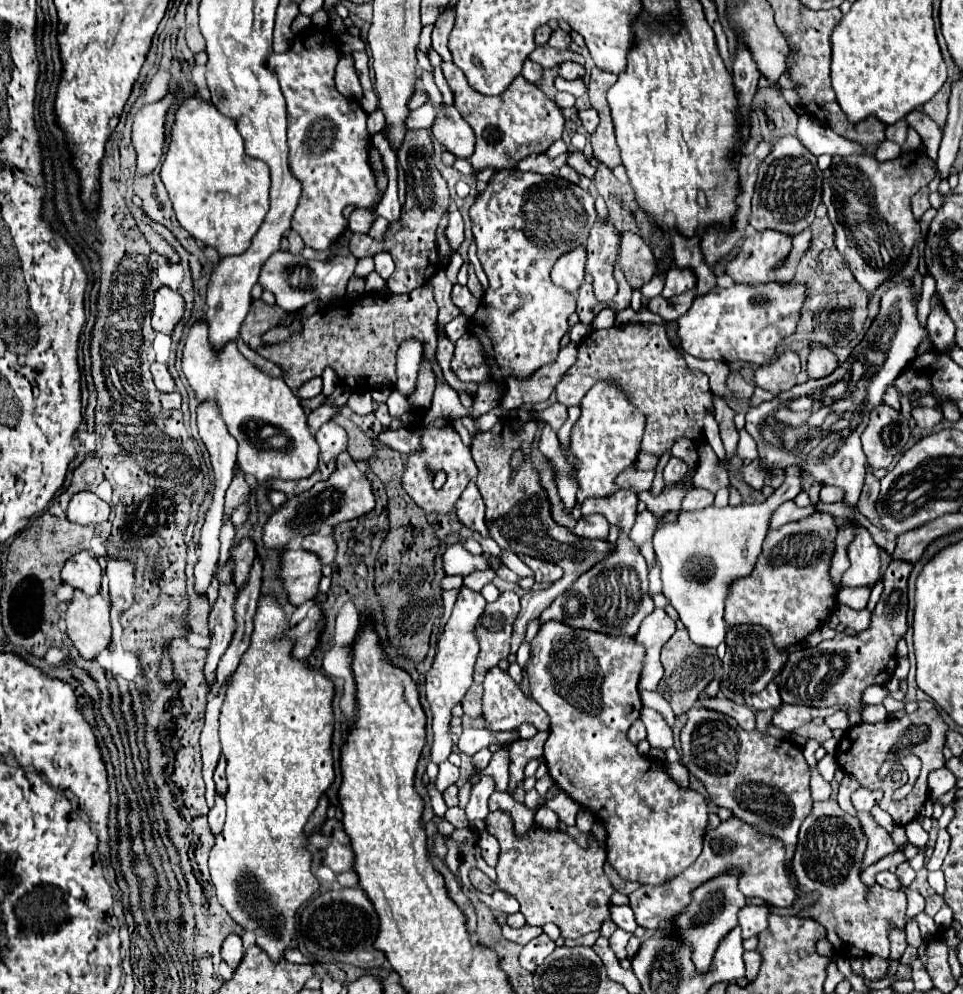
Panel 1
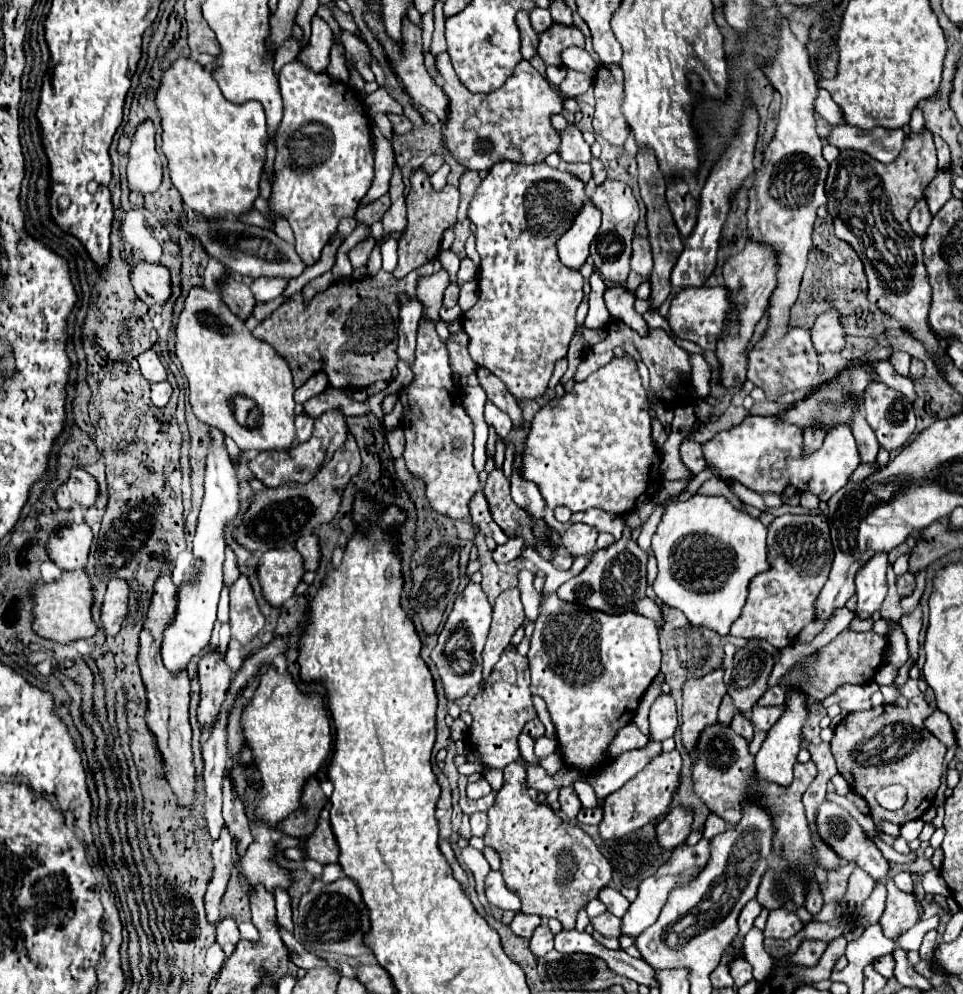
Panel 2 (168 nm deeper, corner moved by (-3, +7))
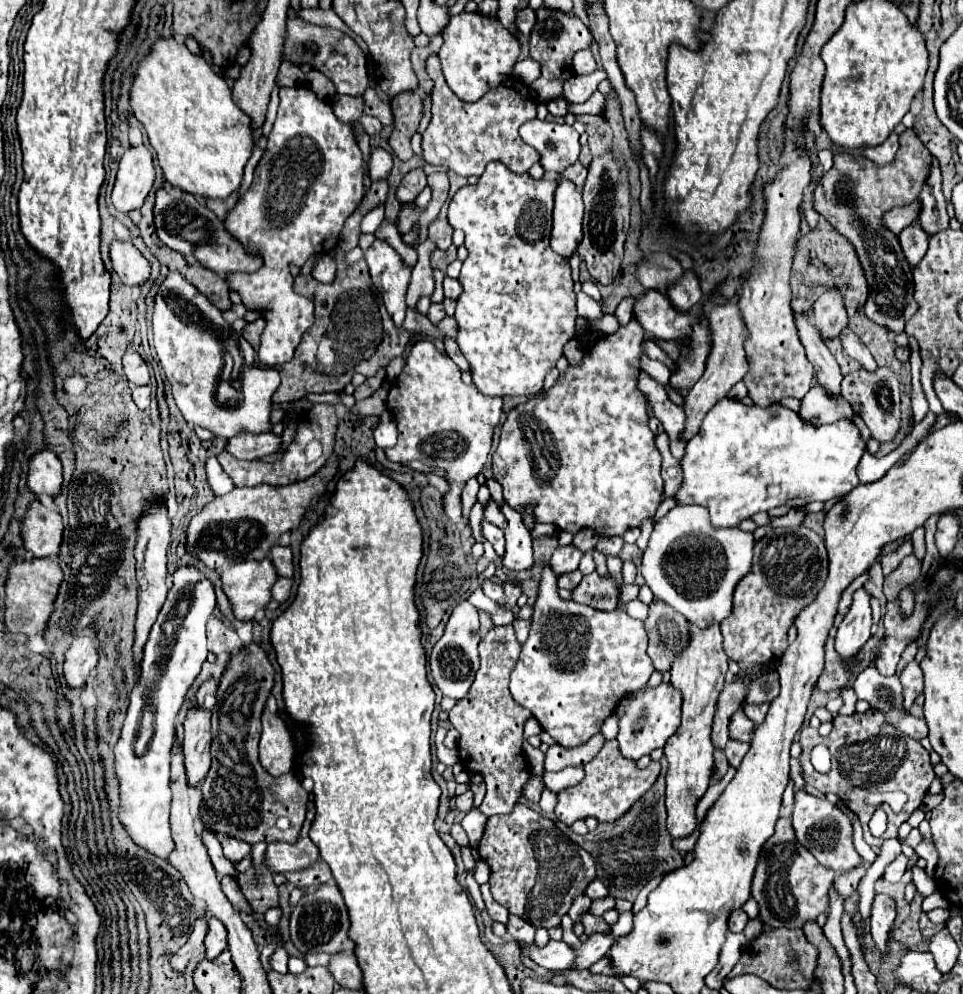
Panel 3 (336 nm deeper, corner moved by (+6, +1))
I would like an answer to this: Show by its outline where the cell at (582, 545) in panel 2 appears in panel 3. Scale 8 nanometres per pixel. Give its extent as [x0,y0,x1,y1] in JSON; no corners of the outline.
[550,544,582,574]

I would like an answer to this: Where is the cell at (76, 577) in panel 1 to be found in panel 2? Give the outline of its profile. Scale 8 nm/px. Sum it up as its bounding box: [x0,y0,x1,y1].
[47,522,93,570]

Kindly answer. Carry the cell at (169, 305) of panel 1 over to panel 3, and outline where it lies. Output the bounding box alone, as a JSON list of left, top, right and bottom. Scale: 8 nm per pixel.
[110,242,150,288]

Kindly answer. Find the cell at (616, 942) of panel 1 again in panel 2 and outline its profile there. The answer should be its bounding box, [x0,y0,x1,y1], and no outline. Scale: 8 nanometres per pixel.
[591,912,621,938]

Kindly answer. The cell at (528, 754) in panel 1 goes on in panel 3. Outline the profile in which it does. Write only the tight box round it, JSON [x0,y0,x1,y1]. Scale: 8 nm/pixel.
[478,804,596,930]

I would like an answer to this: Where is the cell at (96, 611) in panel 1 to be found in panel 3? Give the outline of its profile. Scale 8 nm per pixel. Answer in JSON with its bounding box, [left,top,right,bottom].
[6,558,64,636]

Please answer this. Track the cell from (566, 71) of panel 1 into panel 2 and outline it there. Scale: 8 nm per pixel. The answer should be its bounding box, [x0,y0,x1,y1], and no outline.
[561,48,597,74]

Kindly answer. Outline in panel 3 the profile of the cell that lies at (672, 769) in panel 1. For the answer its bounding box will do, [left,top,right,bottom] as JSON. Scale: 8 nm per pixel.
[554,740,660,826]

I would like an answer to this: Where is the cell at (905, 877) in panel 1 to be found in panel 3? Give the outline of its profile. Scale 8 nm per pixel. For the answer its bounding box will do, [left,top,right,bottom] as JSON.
[870,894,896,956]

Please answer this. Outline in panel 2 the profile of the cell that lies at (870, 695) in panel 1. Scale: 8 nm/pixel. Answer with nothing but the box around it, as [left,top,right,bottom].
[875,664,897,686]

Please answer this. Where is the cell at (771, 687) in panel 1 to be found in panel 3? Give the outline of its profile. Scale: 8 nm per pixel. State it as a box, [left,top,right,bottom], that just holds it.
[744,702,768,724]

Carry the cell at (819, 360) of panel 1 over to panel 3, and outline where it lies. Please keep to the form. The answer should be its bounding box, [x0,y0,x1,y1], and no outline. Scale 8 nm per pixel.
[812,290,848,342]

